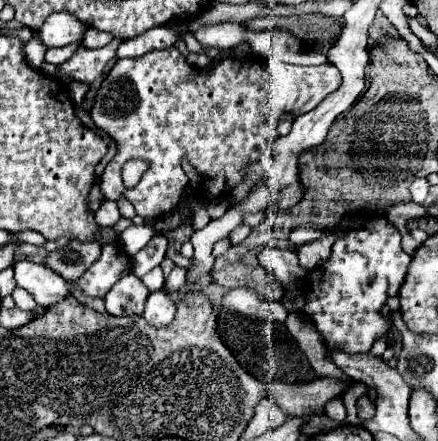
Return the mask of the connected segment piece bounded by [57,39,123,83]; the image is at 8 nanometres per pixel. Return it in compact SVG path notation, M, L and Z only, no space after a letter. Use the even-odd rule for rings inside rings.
M113 39L107 47L95 49L95 51L85 49L83 45L80 45L79 51L74 53L71 59L59 65L57 77L63 81L77 79L83 83L93 83L103 73L105 65L115 57L115 51L122 42L122 39Z

